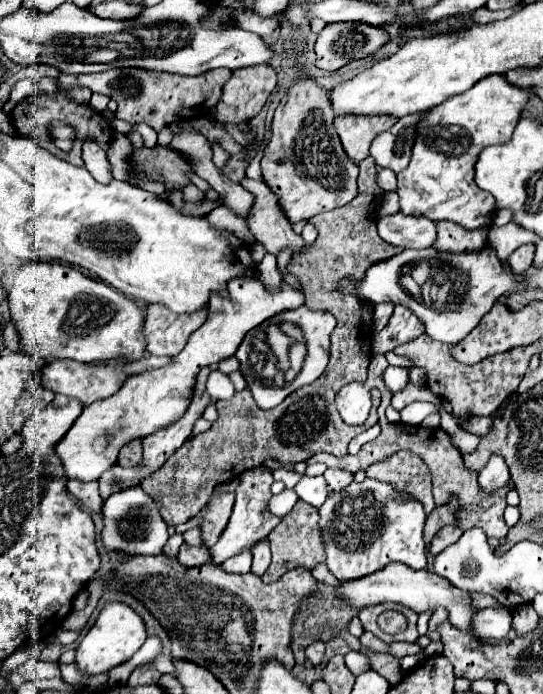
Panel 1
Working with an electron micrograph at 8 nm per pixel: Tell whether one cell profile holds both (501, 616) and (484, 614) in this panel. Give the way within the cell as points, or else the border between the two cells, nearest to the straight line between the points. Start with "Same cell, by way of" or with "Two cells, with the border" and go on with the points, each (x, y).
Same cell, by way of (493, 616)

